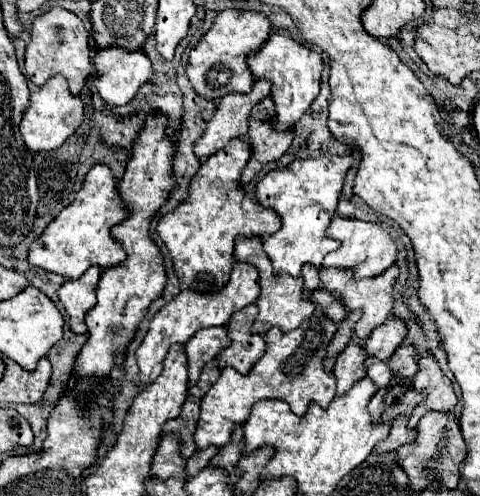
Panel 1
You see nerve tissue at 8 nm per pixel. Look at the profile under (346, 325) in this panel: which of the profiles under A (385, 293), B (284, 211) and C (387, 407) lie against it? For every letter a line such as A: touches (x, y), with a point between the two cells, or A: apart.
A: touches (358, 320)
B: apart
C: apart

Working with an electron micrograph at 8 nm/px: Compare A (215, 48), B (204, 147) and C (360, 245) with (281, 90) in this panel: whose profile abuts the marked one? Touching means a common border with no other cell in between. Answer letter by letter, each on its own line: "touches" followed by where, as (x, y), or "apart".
A: touches (255, 52)
B: touches (267, 80)
C: apart

